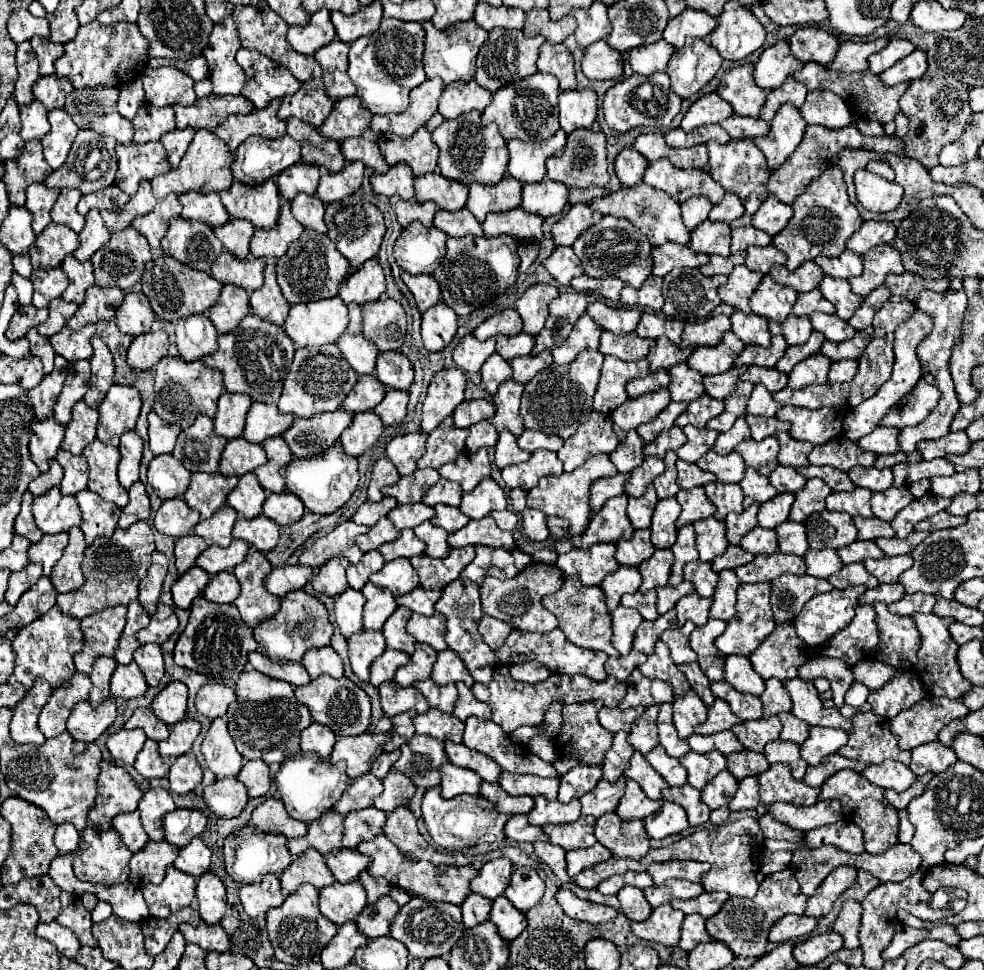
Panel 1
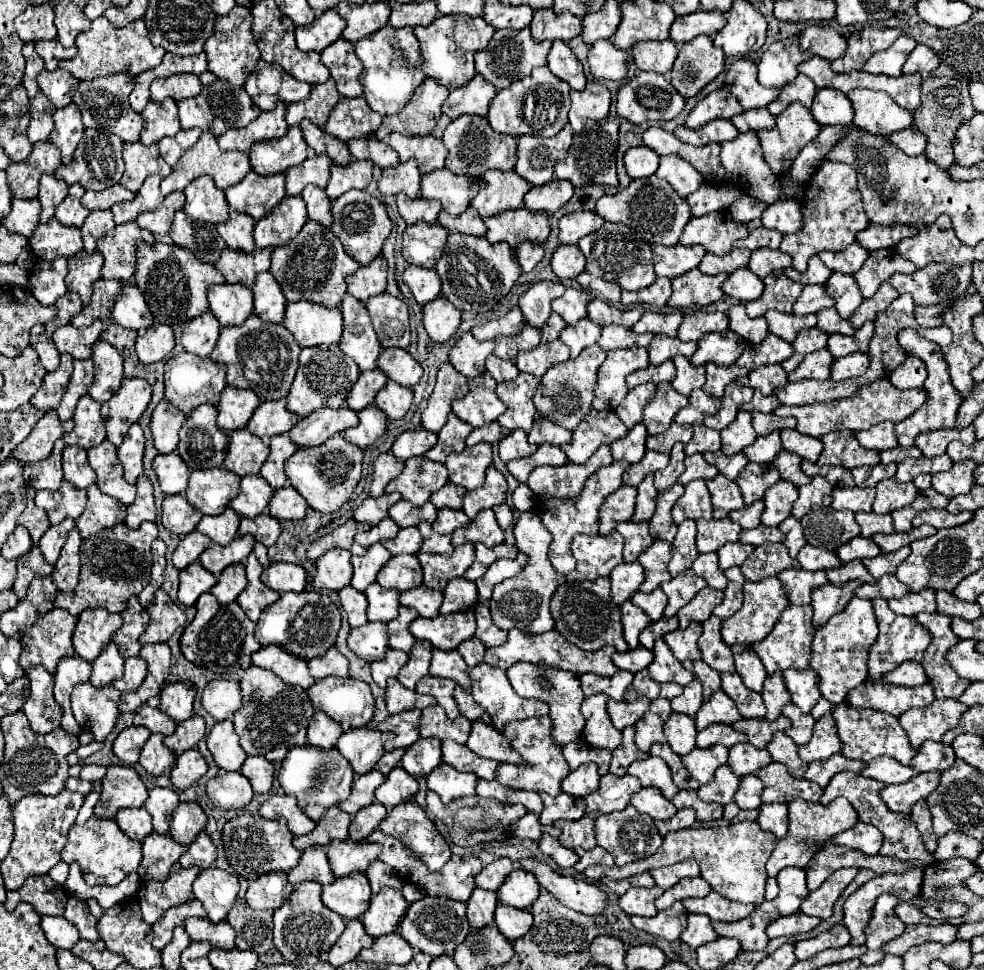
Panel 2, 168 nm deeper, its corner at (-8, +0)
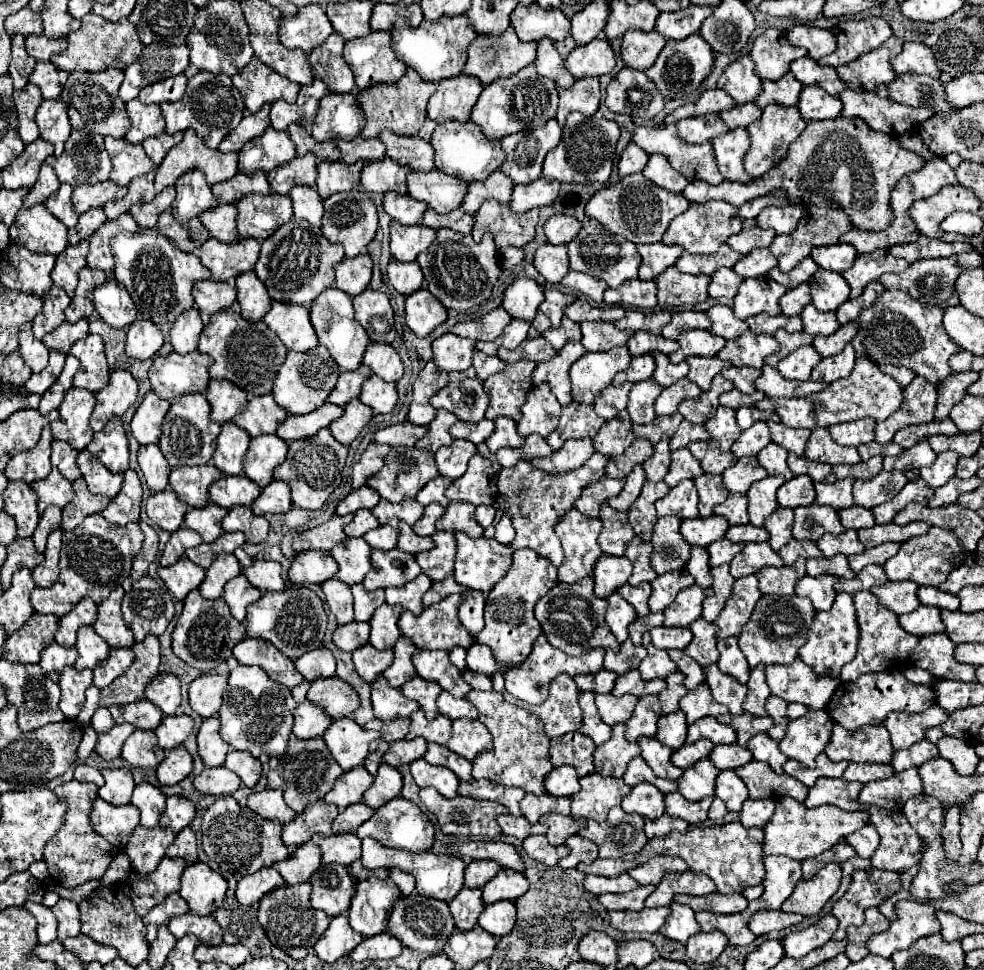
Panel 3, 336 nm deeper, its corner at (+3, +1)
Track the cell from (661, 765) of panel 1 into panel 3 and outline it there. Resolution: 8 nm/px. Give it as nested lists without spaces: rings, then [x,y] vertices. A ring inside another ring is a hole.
[[[637,738],[637,744],[641,746],[641,756],[645,762],[655,770],[659,778],[669,778],[669,780],[679,780],[683,770],[673,766],[671,762],[671,748],[657,742],[655,738]]]

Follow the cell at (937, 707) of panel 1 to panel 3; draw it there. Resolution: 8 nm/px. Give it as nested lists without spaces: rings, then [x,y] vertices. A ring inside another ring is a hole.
[[[937,704],[921,714],[889,714],[889,718],[883,722],[883,726],[891,734],[891,744],[895,750],[909,748],[911,744],[925,738],[925,730],[943,724],[949,718],[945,710],[941,710]]]

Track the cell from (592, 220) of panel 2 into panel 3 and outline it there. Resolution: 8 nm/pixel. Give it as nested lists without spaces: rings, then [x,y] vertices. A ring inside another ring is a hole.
[[[567,214],[553,216],[543,226],[547,242],[551,242],[551,244],[569,244],[579,234],[581,228],[583,228],[583,224],[577,218],[567,216]]]

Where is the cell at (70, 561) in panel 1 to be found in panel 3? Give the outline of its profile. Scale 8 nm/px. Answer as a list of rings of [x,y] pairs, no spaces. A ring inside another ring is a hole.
[[[57,528],[53,534],[47,538],[47,550],[45,550],[45,560],[33,570],[33,580],[37,586],[51,586],[57,578],[59,572],[59,550],[61,550],[61,534],[63,530]]]

